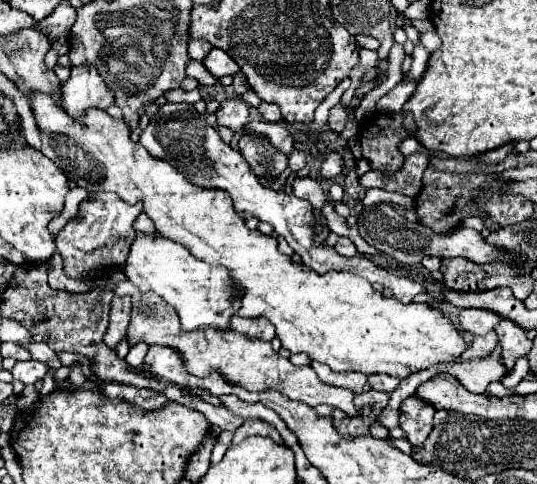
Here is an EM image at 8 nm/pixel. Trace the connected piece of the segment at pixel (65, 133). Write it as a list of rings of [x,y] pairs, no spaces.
[[[41,92],[31,96],[31,110],[43,140],[41,152],[53,160],[75,186],[85,188],[87,192],[115,192],[129,204],[141,202],[143,212],[153,220],[155,230],[161,236],[185,244],[189,250],[193,250],[193,256],[209,264],[223,264],[239,290],[237,296],[241,298],[241,308],[235,314],[243,318],[267,318],[275,326],[283,348],[291,354],[305,352],[311,360],[323,362],[335,372],[389,374],[407,378],[409,374],[439,362],[457,362],[459,354],[463,354],[467,348],[461,332],[441,314],[441,310],[427,304],[401,304],[395,298],[383,298],[381,292],[375,292],[365,278],[349,272],[317,274],[305,264],[295,264],[289,256],[279,252],[273,236],[265,236],[259,230],[249,230],[245,226],[245,220],[235,214],[225,190],[189,184],[189,180],[185,180],[177,168],[151,156],[139,142],[133,142],[129,126],[123,118],[113,118],[105,110],[89,108],[83,120],[73,120],[51,94]]]

